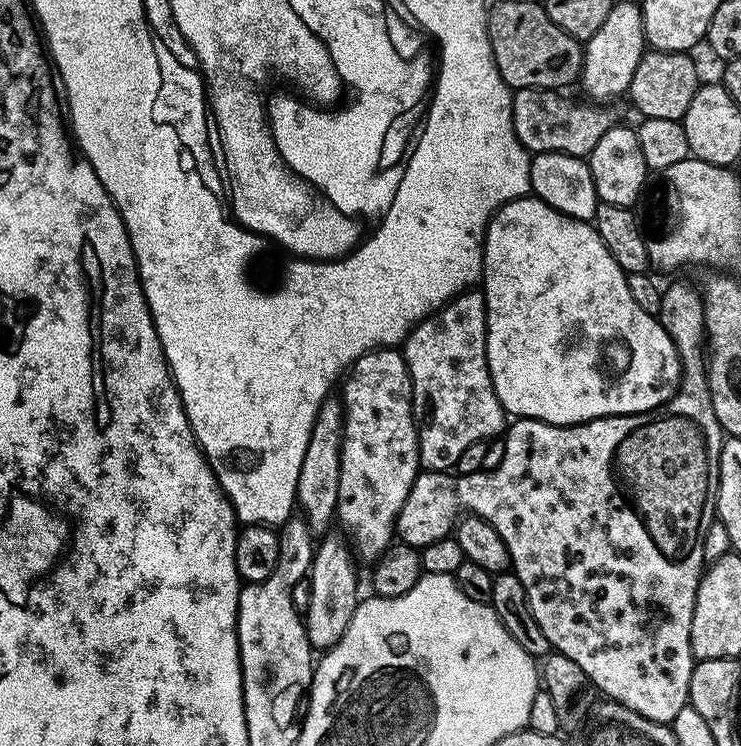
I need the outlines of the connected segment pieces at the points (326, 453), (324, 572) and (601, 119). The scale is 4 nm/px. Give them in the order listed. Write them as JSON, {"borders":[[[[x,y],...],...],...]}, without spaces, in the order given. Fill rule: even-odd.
{"borders":[[[[330,394],[318,410],[318,418],[314,418],[314,430],[310,430],[310,442],[306,442],[306,454],[302,458],[302,470],[298,470],[298,486],[296,502],[302,519],[310,526],[313,537],[320,538],[329,531],[328,528],[337,519],[338,482],[342,462],[342,438],[344,437],[344,401],[339,395]]],[[[325,535],[315,545],[312,553],[312,570],[307,577],[312,595],[310,595],[309,608],[303,617],[303,622],[308,630],[308,641],[316,650],[333,648],[340,641],[342,634],[346,634],[346,626],[350,626],[350,618],[354,618],[354,610],[358,603],[357,561],[354,559],[353,549],[343,535],[332,535]]],[[[518,88],[512,94],[512,121],[518,142],[529,153],[561,152],[587,158],[598,146],[598,138],[614,126],[610,107],[600,102],[571,100],[556,90],[543,88]]]]}

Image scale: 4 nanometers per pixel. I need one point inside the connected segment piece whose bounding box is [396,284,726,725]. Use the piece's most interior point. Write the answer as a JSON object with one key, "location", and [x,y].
{"location":[605,521]}

